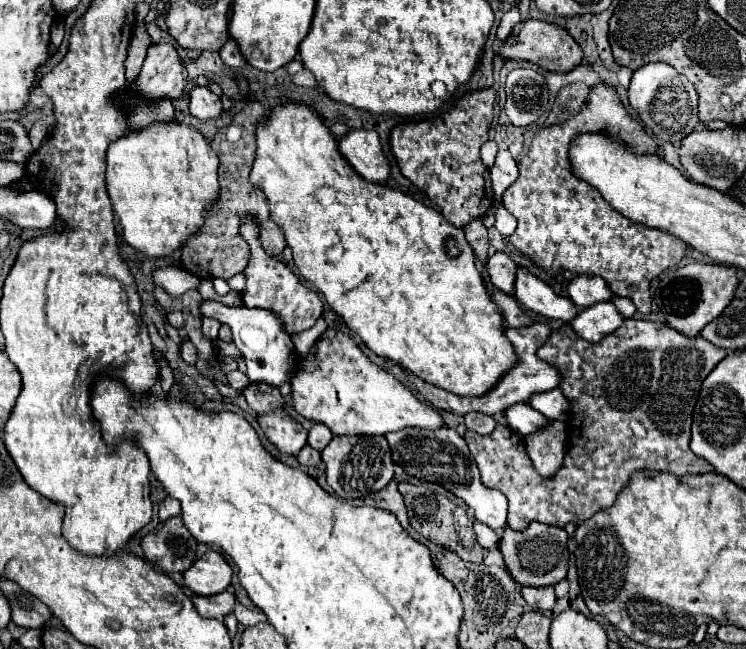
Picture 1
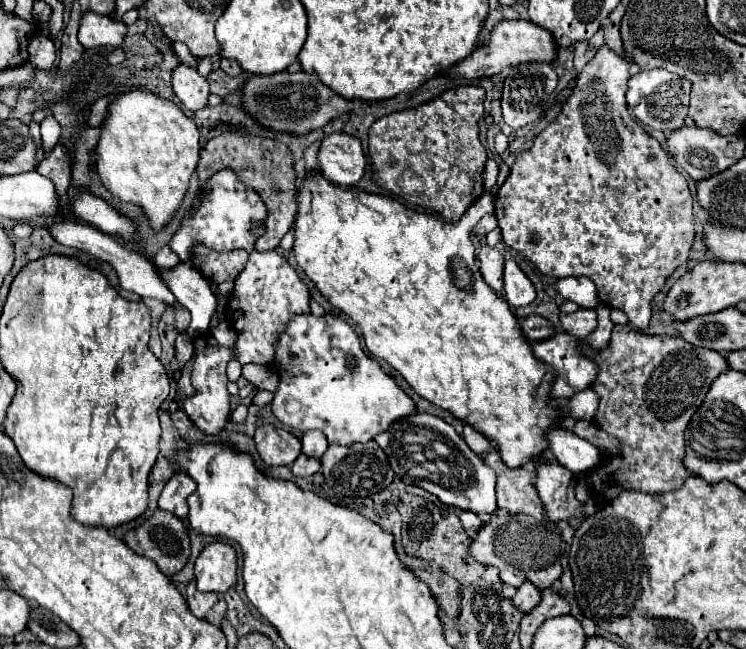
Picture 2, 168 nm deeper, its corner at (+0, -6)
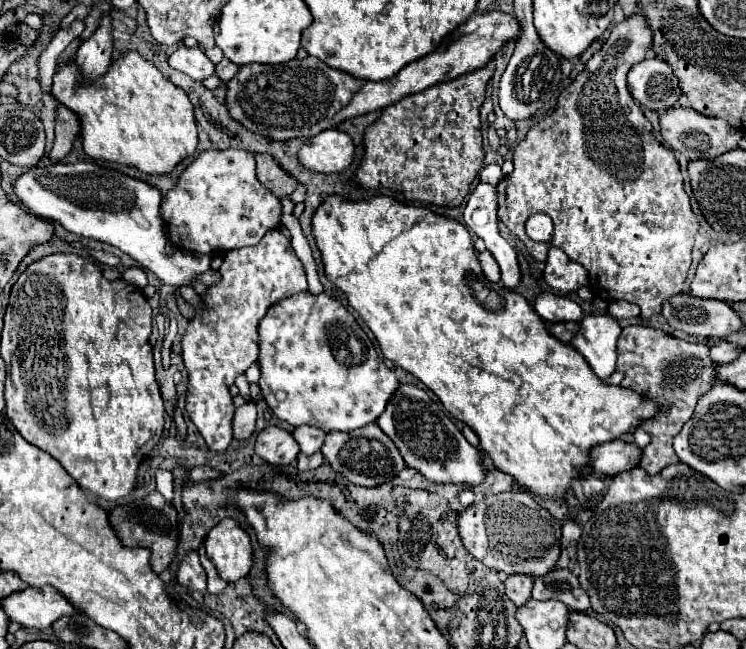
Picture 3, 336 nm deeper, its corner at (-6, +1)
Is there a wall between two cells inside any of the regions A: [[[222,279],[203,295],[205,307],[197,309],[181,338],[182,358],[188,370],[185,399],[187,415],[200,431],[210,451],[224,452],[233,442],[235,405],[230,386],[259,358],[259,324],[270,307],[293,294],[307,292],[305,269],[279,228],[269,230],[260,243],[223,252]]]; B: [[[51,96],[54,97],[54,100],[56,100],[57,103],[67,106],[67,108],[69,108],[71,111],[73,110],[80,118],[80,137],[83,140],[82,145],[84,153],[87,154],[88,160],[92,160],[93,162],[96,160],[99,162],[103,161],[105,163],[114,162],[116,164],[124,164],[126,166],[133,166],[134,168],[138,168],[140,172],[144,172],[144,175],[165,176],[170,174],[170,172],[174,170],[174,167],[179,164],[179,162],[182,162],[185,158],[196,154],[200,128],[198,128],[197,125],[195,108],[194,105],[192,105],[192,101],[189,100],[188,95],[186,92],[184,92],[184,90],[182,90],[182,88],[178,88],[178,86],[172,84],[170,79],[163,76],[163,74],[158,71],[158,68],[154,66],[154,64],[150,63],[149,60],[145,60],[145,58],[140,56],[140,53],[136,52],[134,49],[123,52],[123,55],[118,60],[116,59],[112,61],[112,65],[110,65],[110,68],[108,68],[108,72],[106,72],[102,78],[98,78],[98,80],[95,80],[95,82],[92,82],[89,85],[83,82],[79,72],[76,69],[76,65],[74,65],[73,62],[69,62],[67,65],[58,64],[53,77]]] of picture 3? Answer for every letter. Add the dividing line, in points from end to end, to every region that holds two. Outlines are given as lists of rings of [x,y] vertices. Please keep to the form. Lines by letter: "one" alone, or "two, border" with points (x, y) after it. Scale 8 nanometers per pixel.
A: one
B: one

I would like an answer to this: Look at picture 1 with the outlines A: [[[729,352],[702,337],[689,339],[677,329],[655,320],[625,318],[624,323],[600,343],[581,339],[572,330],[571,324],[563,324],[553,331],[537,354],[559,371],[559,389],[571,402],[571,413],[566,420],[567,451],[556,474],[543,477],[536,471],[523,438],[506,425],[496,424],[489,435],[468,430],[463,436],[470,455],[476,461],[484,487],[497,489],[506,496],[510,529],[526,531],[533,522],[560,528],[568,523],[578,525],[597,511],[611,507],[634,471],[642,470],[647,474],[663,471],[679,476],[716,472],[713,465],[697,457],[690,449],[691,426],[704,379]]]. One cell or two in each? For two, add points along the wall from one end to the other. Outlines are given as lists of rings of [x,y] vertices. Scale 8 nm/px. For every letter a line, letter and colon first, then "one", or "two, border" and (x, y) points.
A: one

